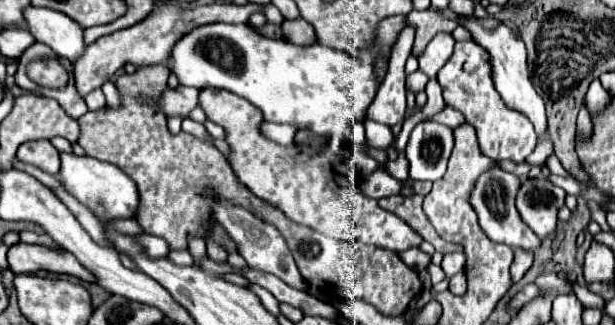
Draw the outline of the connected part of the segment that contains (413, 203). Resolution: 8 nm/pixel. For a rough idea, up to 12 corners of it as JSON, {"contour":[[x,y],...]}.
{"contour":[[388,196],[378,204],[408,222],[442,254],[460,246],[442,240],[422,210],[422,196]]}

